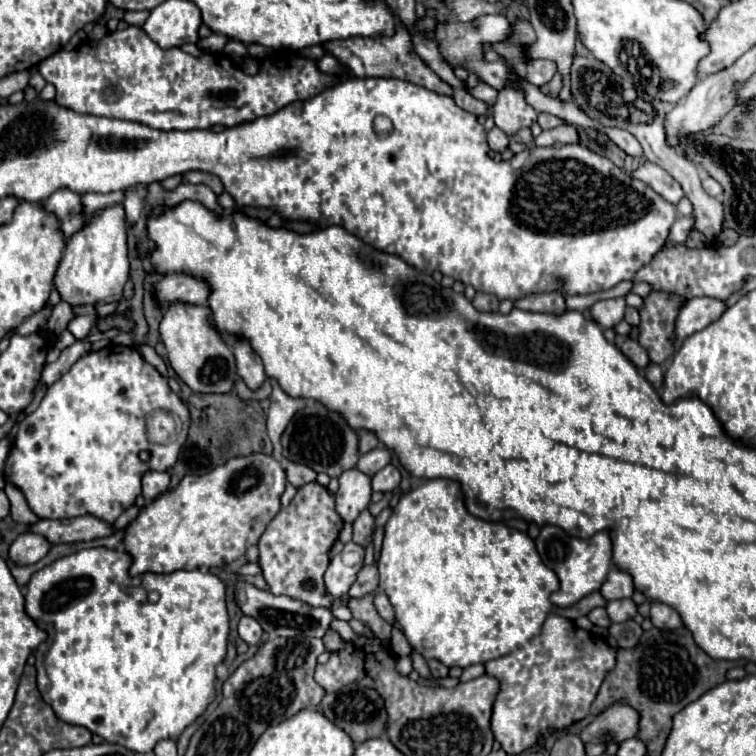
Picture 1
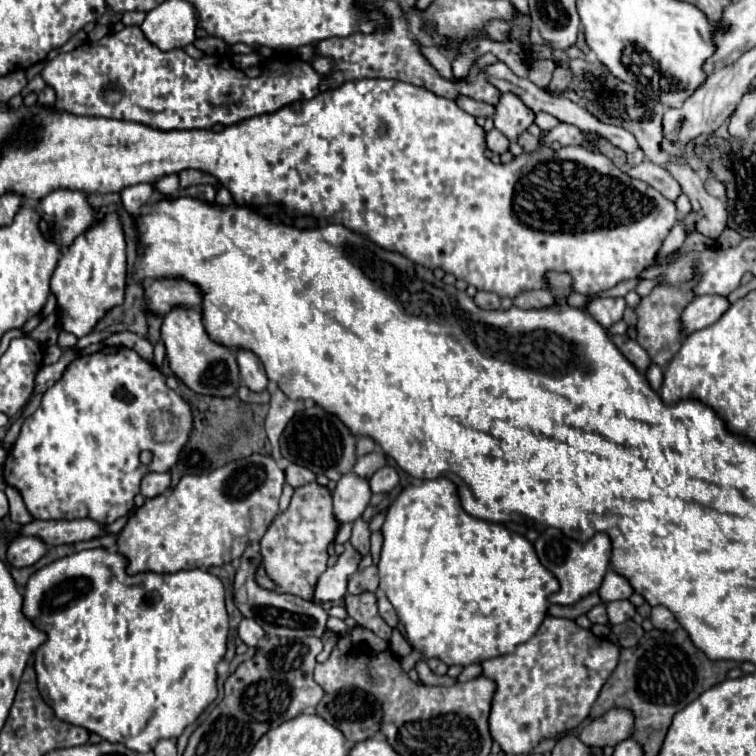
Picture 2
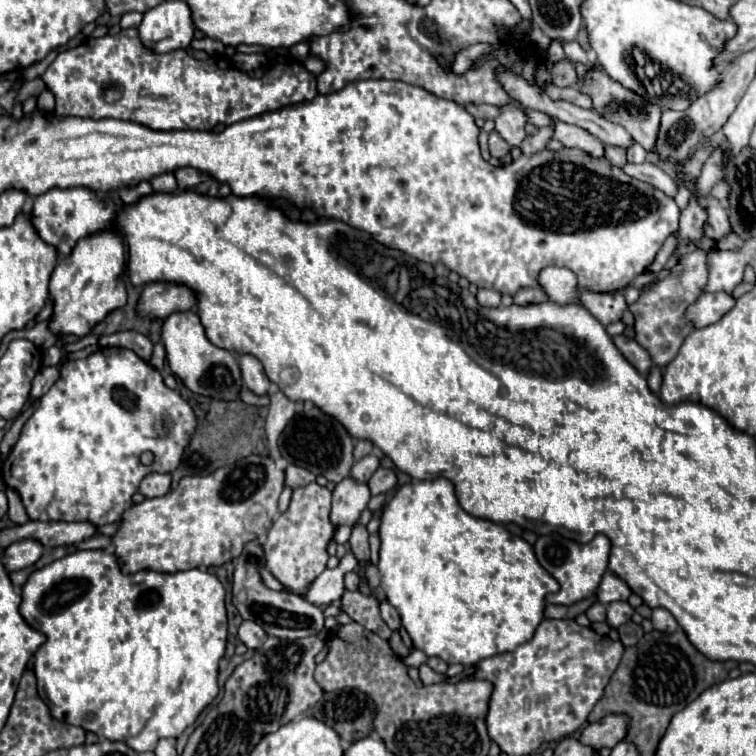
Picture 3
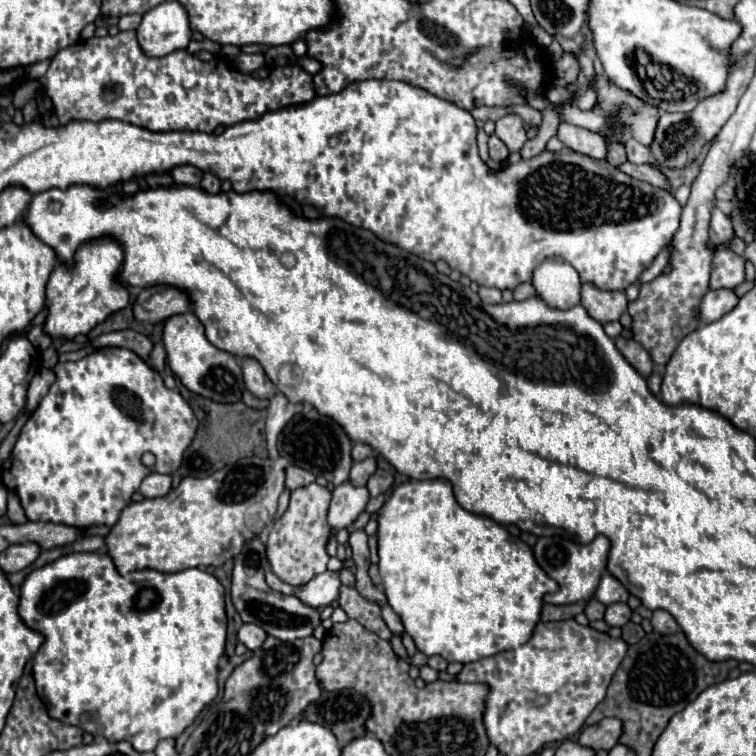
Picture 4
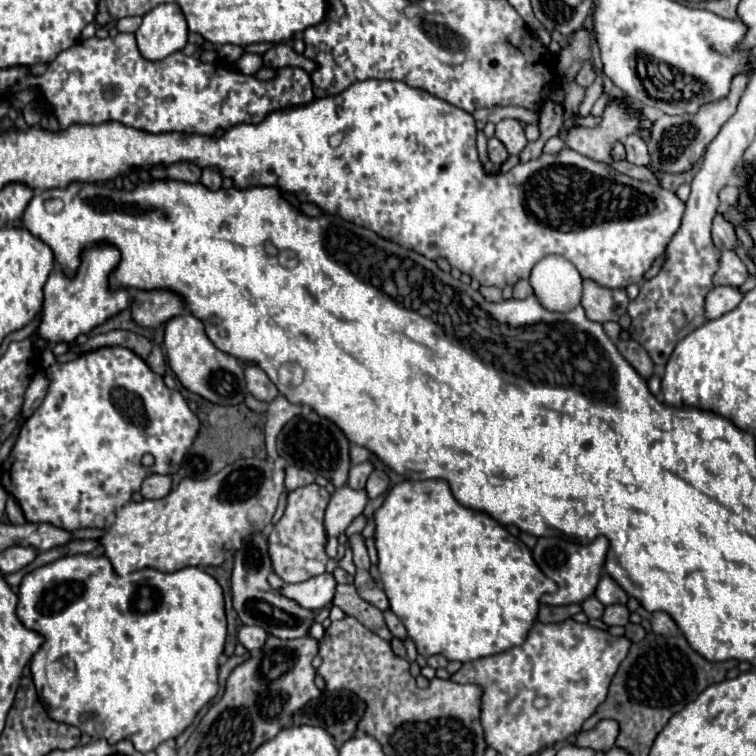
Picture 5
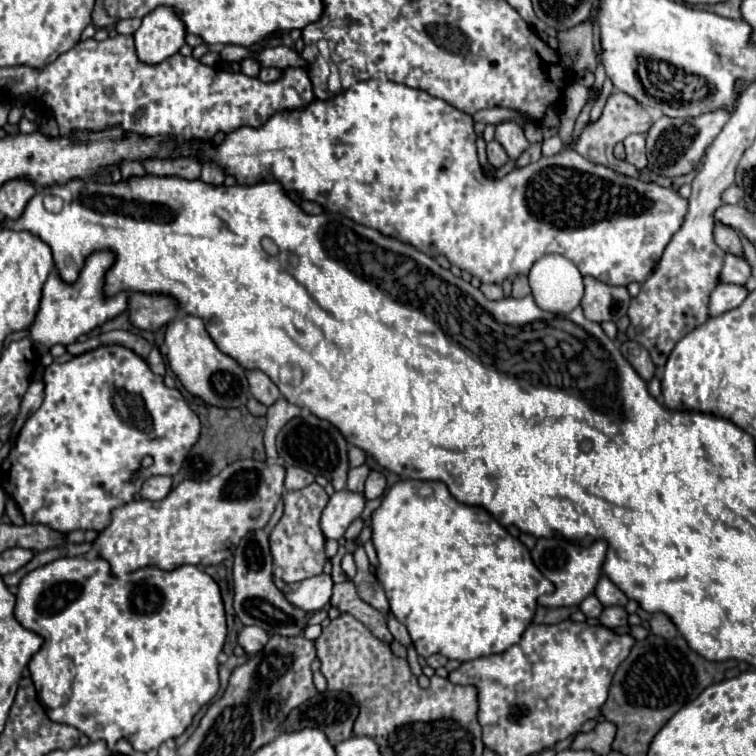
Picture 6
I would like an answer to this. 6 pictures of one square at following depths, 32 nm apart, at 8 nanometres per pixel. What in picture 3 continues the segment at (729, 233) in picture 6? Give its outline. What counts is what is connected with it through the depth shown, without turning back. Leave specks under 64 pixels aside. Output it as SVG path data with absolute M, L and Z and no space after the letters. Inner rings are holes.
M698 196L698 204L708 212L708 220L702 226L702 230L704 230L704 234L708 238L712 238L716 242L716 240L720 240L724 234L728 234L732 230L728 214L726 214L726 210L720 206L720 202L716 198Z

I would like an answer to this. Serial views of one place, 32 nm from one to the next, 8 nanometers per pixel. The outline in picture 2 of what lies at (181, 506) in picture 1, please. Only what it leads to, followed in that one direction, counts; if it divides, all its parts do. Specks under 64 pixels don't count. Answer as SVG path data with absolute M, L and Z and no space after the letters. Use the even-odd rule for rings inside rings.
M252 454L228 462L202 476L184 476L174 490L146 500L118 538L118 550L128 558L128 574L178 572L200 566L222 566L258 542L278 514L284 470L272 456Z

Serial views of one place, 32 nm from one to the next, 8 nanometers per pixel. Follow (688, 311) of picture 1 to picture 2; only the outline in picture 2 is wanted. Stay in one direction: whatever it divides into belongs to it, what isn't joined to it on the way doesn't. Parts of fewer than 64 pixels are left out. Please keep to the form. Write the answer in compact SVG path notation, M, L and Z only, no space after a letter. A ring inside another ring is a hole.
M696 296L682 312L682 336L692 334L694 330L702 330L708 324L714 324L726 310L730 302L722 296Z

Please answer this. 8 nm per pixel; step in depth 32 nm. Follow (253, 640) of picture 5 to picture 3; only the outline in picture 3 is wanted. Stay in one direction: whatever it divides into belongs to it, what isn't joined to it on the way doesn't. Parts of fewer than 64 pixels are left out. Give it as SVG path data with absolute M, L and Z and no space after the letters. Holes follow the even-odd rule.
M244 620L238 628L238 638L248 646L248 648L258 648L262 640L266 638L266 632L254 622L254 620Z

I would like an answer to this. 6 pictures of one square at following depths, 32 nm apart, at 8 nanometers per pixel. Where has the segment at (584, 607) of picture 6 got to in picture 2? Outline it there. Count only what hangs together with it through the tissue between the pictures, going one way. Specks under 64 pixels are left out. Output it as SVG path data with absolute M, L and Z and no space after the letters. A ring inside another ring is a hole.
M600 604L600 606L592 608L592 610L588 612L588 618L590 618L590 622L592 622L592 624L608 624L606 606L604 606L604 604Z

